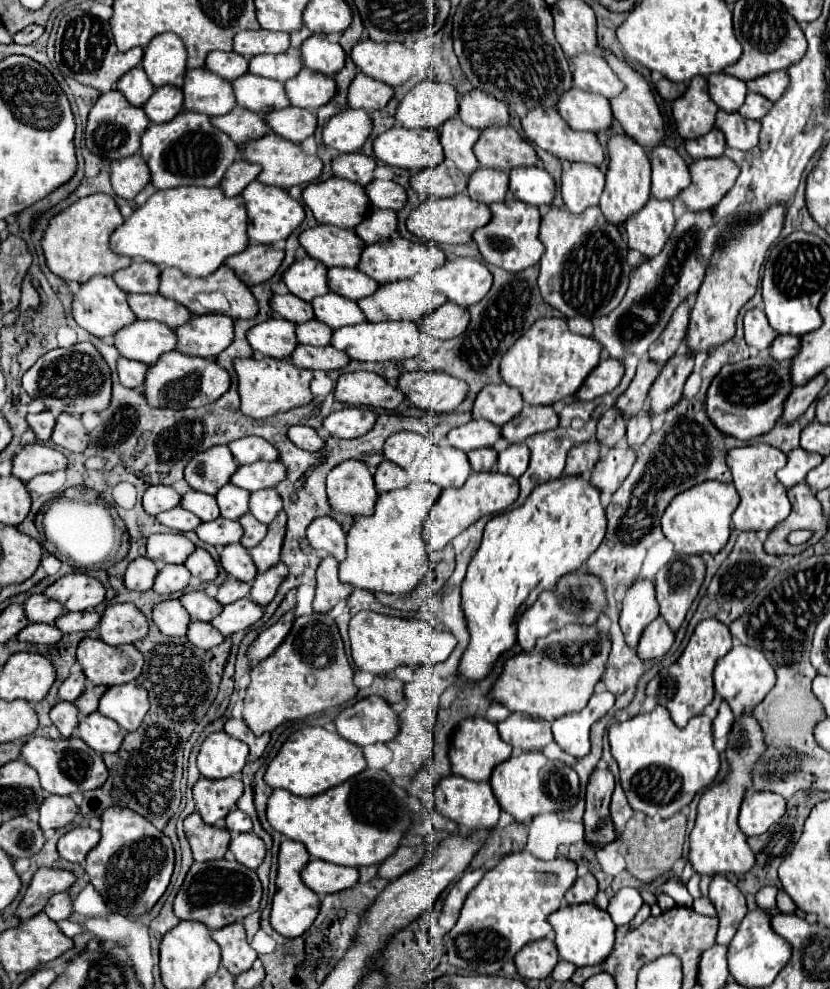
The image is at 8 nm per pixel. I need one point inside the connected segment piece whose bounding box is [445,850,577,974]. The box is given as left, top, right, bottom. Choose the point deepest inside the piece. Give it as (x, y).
(509, 907)

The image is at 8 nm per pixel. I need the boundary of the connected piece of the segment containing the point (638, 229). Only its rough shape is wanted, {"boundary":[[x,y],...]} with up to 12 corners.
{"boundary":[[651,196],[625,222],[629,248],[657,256],[671,236],[673,202]]}

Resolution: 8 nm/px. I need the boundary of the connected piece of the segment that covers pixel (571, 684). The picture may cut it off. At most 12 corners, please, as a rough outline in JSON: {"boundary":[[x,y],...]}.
{"boundary":[[565,626],[503,662],[487,698],[553,722],[605,672],[595,626]]}

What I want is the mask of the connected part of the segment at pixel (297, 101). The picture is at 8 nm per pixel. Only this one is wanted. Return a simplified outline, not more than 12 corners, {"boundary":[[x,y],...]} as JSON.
{"boundary":[[303,68],[285,82],[291,106],[311,110],[333,98],[335,80]]}

